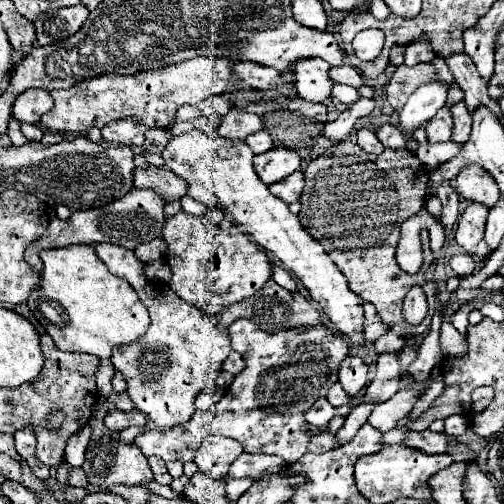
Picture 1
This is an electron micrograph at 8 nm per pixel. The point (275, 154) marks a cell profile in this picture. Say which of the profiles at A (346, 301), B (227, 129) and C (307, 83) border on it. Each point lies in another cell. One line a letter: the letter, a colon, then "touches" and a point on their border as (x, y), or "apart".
A: touches (256, 172)
B: apart
C: apart

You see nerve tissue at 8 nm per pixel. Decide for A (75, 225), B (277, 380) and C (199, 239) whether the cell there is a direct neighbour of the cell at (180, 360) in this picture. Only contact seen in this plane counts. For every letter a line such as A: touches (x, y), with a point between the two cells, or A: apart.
A: touches (115, 244)
B: touches (176, 424)
C: touches (187, 301)

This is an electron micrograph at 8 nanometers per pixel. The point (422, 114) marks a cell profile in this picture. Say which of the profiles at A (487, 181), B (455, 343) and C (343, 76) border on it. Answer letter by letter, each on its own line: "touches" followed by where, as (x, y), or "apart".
A: apart
B: apart
C: apart

